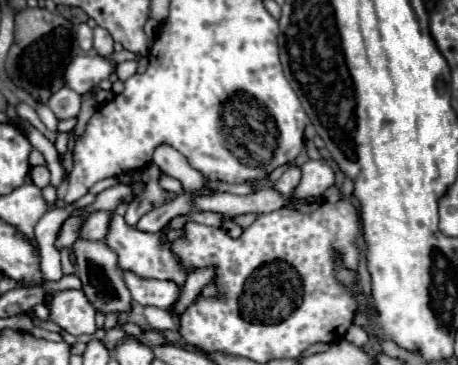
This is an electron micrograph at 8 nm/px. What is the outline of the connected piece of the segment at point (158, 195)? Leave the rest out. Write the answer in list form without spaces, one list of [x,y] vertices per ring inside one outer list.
[[[148,167],[148,173],[152,175],[150,181],[148,181],[148,185],[144,187],[144,191],[142,191],[138,197],[132,199],[132,203],[128,203],[128,211],[126,211],[126,215],[124,215],[124,219],[126,219],[128,225],[136,225],[138,219],[140,219],[144,213],[148,213],[148,211],[152,211],[152,209],[156,209],[156,207],[168,203],[168,191],[164,191],[164,189],[158,185],[158,181],[156,181],[156,179],[158,179],[158,169]]]

